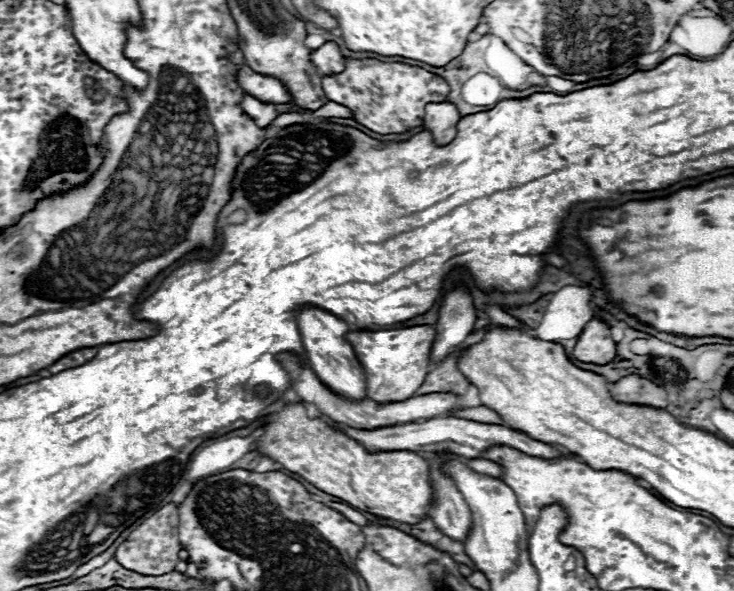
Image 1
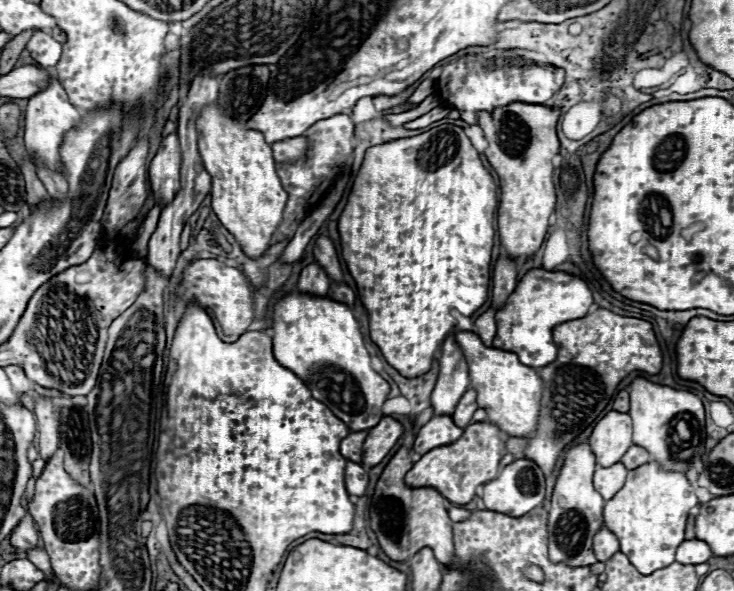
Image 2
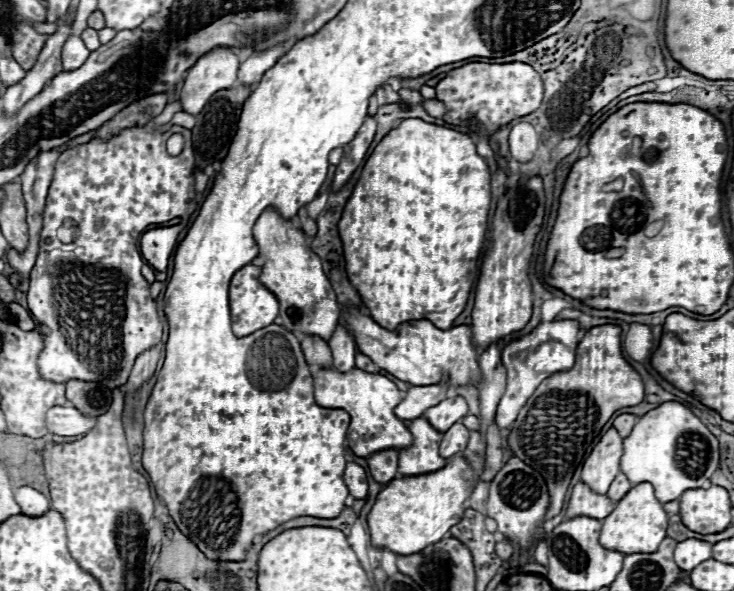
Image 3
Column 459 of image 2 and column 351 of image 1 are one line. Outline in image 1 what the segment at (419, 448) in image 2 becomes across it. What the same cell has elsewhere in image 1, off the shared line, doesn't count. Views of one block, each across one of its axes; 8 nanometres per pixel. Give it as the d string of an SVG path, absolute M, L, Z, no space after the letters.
M438 418L438 420L426 420L426 422L412 422L404 426L388 426L388 428L378 428L378 430L356 430L346 424L334 422L338 430L342 430L346 436L352 440L360 442L368 452L392 452L392 450L410 450L410 452L450 452L462 458L480 458L480 454L492 446L508 446L514 448L522 454L536 456L542 460L552 460L552 458L564 458L560 450L556 450L550 444L542 444L538 440L530 440L524 432L512 430L508 426L498 426L498 424L482 424L482 422L472 422L472 420L462 420L462 418Z

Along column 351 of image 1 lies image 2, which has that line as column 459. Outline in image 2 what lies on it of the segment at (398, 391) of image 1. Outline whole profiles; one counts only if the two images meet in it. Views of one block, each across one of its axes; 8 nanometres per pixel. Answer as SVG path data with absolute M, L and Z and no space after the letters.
M456 332L456 340L462 346L470 368L470 386L478 392L478 406L488 412L488 420L498 424L510 436L528 438L536 430L544 390L544 382L538 372L524 366L514 352L484 346L474 332Z

